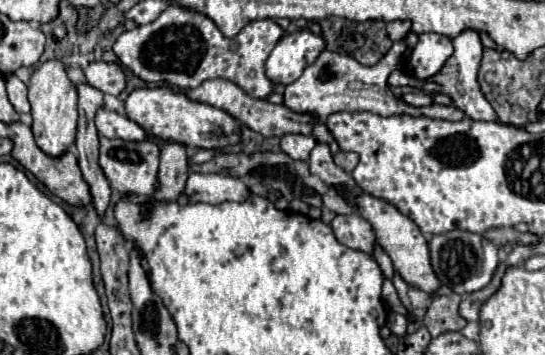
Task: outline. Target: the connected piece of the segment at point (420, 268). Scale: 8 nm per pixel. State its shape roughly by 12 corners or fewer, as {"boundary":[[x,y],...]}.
{"boundary":[[347,199],[371,223],[395,271],[433,295],[427,239],[391,203]]}

